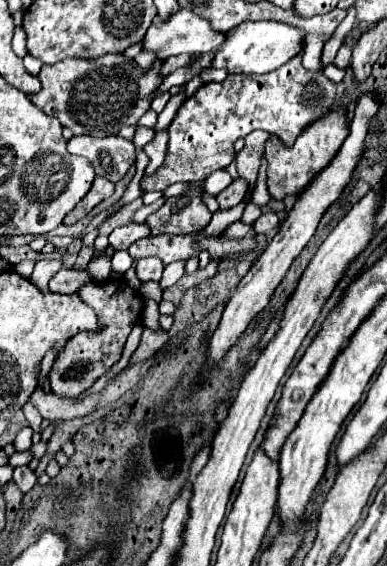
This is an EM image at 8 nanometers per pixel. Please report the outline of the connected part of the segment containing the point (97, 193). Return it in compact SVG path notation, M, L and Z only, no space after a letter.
M97 177L95 179L95 183L93 183L93 187L91 187L91 191L77 203L77 207L65 217L65 225L73 225L73 223L77 223L79 219L83 219L95 205L99 205L103 199L107 199L107 197L111 197L113 195L113 183L111 181L107 181L107 179L103 179L103 177Z

